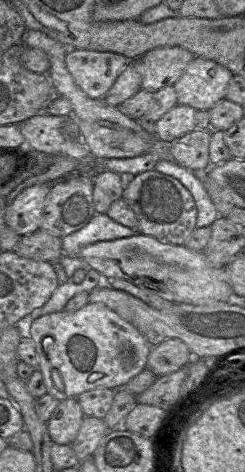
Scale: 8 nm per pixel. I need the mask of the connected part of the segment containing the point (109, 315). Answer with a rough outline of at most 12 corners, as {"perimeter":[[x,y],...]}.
{"perimeter":[[102,303],[28,326],[58,401],[123,388],[151,346]]}

